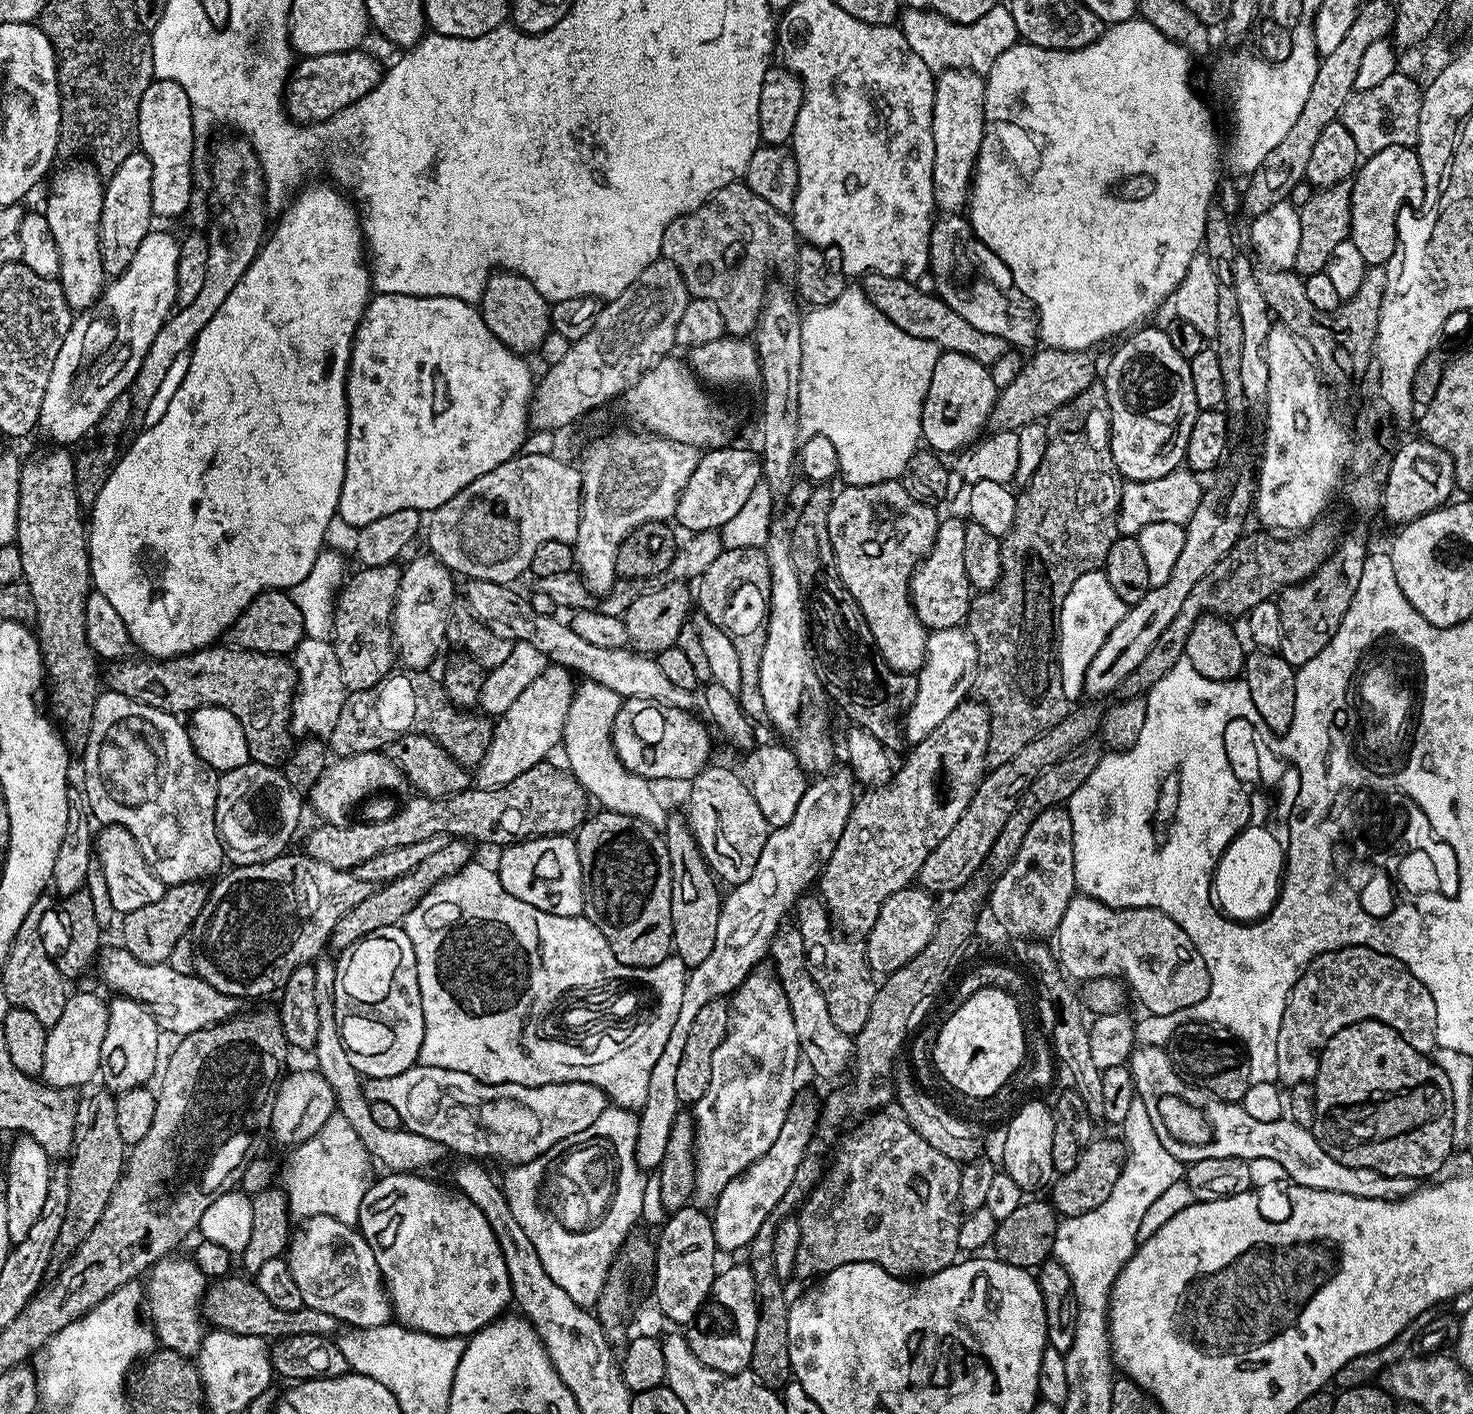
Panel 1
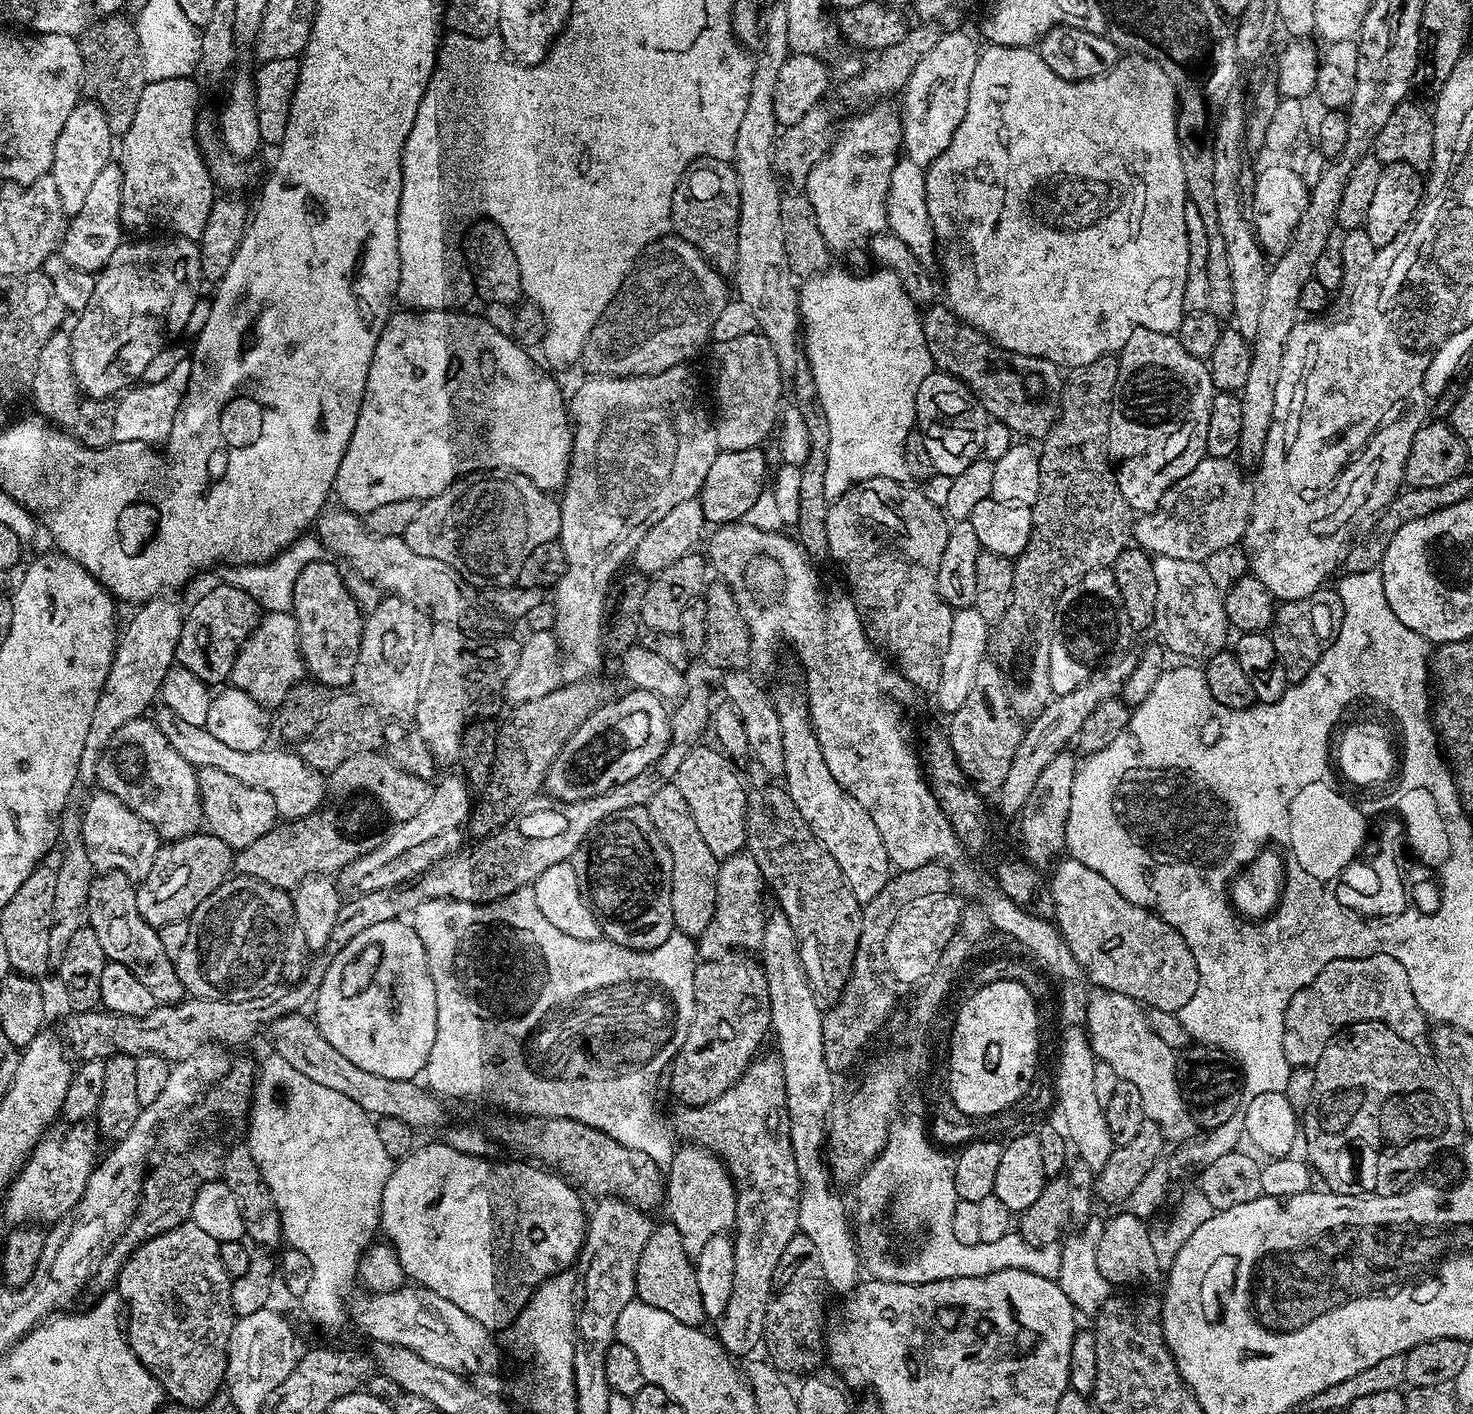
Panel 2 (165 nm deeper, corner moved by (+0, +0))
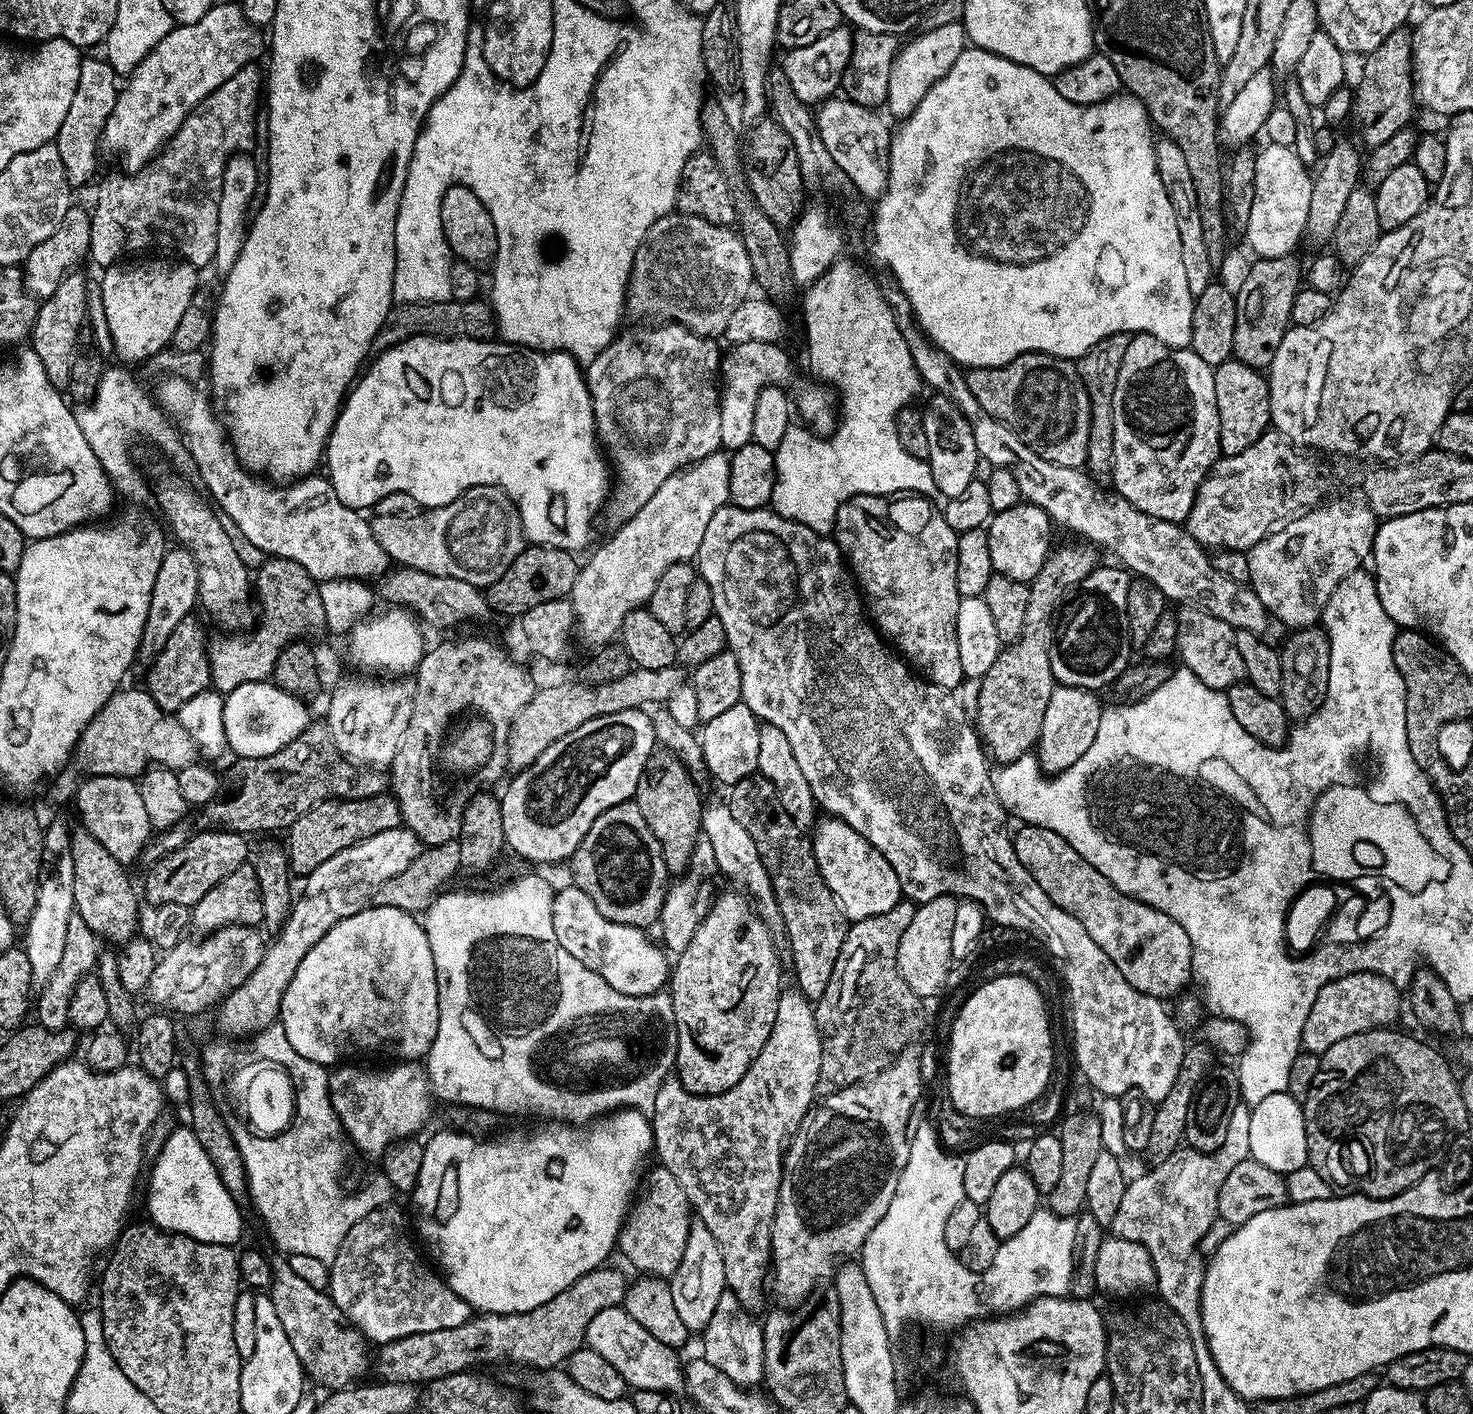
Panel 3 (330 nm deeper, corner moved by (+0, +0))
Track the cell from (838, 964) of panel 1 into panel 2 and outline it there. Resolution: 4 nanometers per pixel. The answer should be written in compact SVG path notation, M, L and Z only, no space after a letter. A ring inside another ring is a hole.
M784 786L778 788L756 788L747 793L747 851L751 852L758 866L763 883L772 887L779 911L791 917L792 925L799 940L800 958L806 978L822 1006L837 1003L846 988L850 970L860 941L862 930L862 904L856 900L842 870L831 857L825 846L819 844L802 820L801 814L791 801Z

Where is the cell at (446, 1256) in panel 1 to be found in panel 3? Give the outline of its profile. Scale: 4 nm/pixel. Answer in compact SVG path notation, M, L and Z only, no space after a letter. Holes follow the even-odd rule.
M621 1108L591 1121L584 1127L588 1128L575 1128L572 1124L544 1124L541 1128L534 1129L532 1136L512 1136L509 1140L500 1141L469 1136L468 1133L459 1130L447 1130L448 1132L440 1132L426 1140L422 1154L422 1170L418 1170L418 1182L414 1193L416 1199L414 1228L418 1236L420 1231L419 1239L422 1244L424 1239L423 1247L425 1249L428 1247L436 1255L435 1263L438 1268L440 1263L439 1271L447 1280L450 1290L454 1290L454 1294L458 1294L458 1298L466 1301L477 1313L518 1314L534 1310L542 1306L542 1302L550 1302L554 1294L562 1294L562 1290L578 1282L580 1276L590 1274L595 1268L601 1267L607 1261L604 1259L617 1247L620 1231L642 1184L644 1159L647 1156L651 1157L654 1152L652 1121L645 1113L637 1112L635 1108Z

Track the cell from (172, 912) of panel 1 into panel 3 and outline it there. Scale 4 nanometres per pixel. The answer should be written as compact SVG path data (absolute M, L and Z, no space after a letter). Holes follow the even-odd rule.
M208 830L189 835L188 840L178 850L162 857L151 865L148 877L144 880L144 892L148 895L149 905L155 906L166 902L194 905L226 874L238 870L249 859L248 844L243 835L227 830Z

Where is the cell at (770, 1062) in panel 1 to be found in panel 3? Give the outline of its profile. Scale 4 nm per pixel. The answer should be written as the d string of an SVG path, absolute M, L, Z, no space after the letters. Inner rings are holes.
M693 1223L686 1238L682 1262L670 1278L670 1283L674 1294L674 1310L678 1310L678 1318L682 1318L682 1324L688 1328L689 1333L703 1333L704 1327L714 1314L714 1309L718 1307L718 1298L722 1298L726 1290L726 1266L722 1250L718 1250L714 1234L710 1234L710 1230L704 1224Z

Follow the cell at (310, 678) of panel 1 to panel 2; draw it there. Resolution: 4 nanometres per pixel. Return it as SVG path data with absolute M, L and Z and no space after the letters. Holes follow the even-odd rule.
M291 611L268 612L264 617L251 629L249 640L239 645L230 664L230 684L250 693L265 710L276 710L294 685L305 679L306 669L300 654L300 631Z

